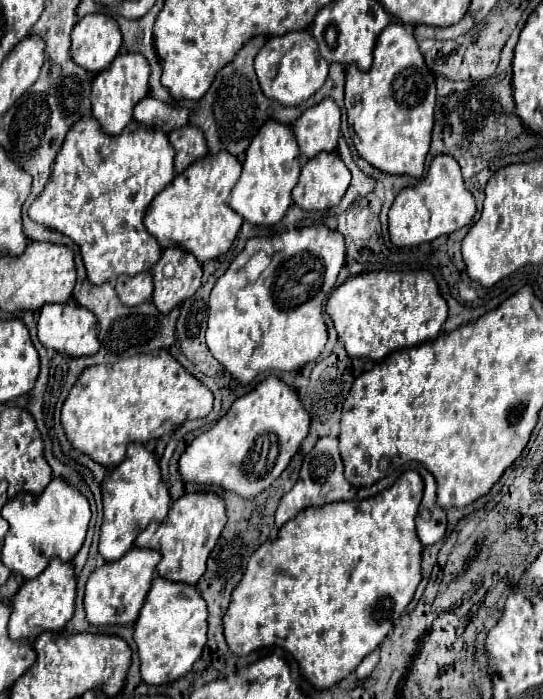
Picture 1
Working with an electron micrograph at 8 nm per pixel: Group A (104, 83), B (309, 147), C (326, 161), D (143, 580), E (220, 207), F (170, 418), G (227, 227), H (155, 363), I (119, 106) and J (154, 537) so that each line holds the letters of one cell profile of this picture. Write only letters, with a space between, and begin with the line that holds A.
A I
B
C
D
E G
F H
J

